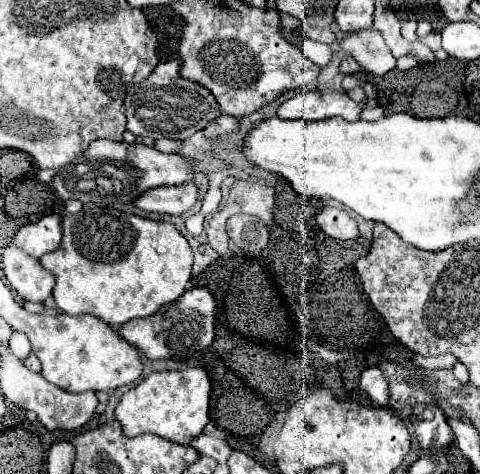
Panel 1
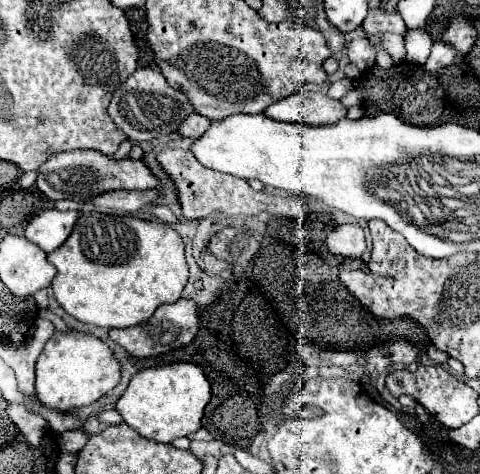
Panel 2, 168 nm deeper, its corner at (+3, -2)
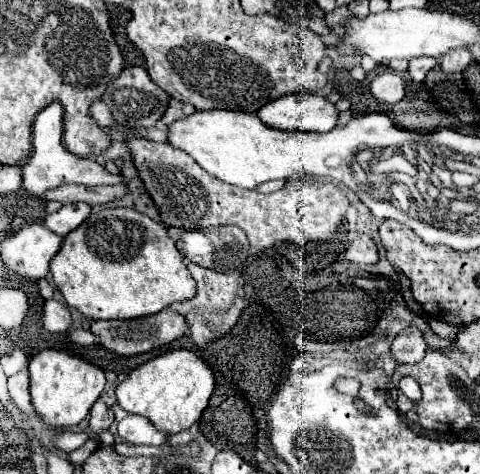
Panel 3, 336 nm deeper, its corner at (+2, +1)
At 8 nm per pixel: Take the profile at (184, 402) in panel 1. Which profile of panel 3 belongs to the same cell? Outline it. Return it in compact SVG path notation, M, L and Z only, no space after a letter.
M176 349L136 367L128 379L116 387L116 399L124 411L146 417L158 431L180 433L200 419L212 391L212 369L192 351Z

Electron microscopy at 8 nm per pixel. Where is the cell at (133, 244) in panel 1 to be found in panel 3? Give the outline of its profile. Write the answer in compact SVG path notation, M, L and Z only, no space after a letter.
M130 209L130 221L84 221L66 235L50 263L50 271L68 307L78 309L88 319L146 317L174 301L186 301L196 295L196 281L168 237L166 227L136 209Z

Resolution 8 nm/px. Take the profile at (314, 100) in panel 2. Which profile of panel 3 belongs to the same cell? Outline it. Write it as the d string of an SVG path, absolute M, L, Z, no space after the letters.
M294 93L266 103L258 113L260 121L280 131L318 131L326 133L336 125L336 107L314 93Z

